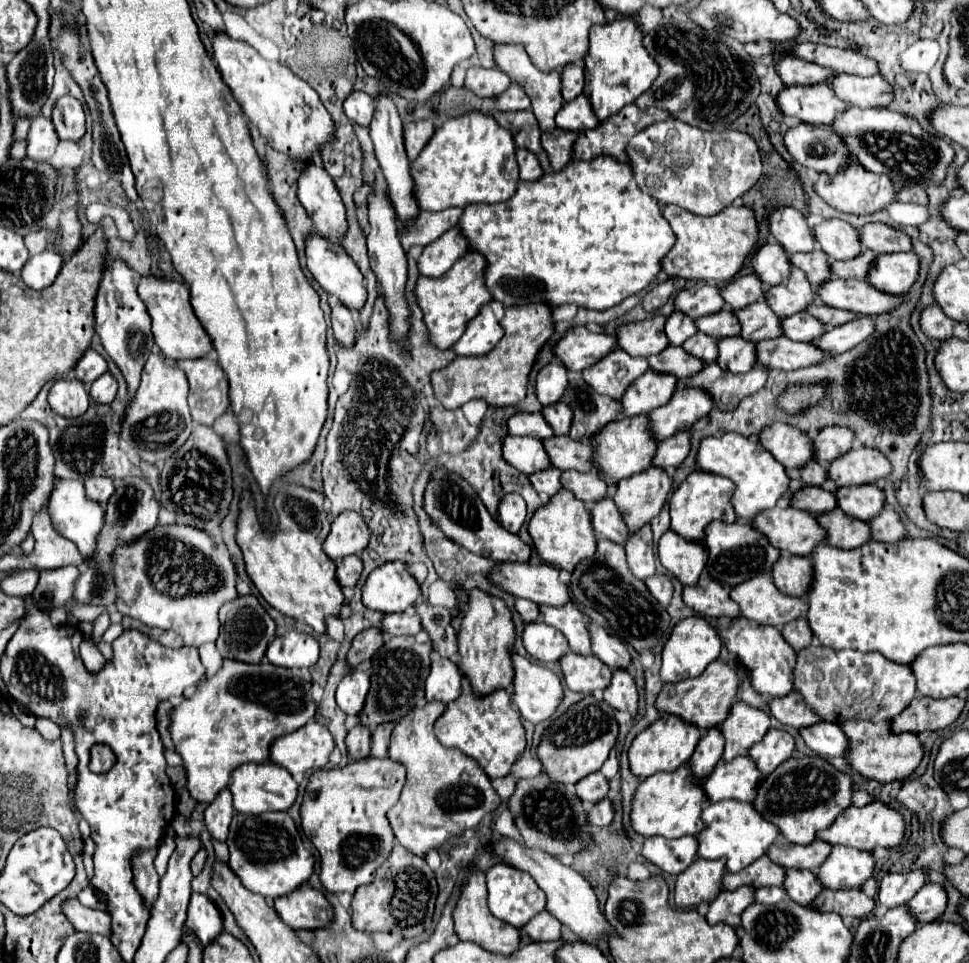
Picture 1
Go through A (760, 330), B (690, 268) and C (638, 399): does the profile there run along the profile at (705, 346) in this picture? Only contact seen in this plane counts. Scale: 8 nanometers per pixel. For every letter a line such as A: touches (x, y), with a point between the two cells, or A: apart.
A: apart
B: apart
C: apart

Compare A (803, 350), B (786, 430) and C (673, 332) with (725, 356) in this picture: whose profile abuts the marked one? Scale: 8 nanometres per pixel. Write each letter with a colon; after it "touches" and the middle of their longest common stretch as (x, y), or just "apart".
A: touches (755, 353)
B: apart
C: apart

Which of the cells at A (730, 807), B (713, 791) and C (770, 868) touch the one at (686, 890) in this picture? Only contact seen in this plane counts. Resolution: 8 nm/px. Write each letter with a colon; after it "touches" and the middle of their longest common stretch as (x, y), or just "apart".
A: touches (714, 858)
B: apart
C: touches (721, 879)

